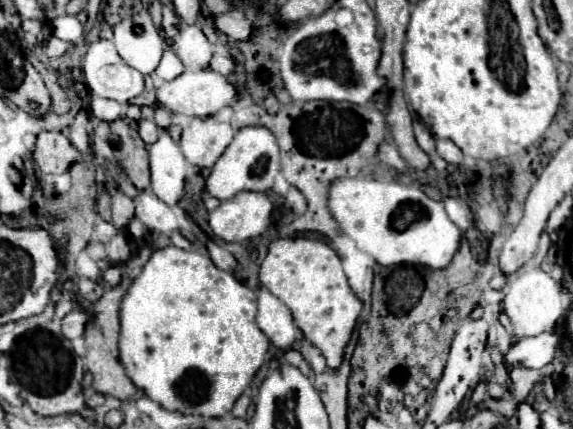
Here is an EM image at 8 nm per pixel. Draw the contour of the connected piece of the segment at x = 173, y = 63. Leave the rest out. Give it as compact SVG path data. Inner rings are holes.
M165 42L165 49L163 49L163 55L161 55L161 61L159 61L157 69L151 75L144 75L146 76L145 88L155 94L157 84L172 81L185 71L193 71L193 69L185 69L185 65L181 63L181 59L173 51L171 44L168 45Z

